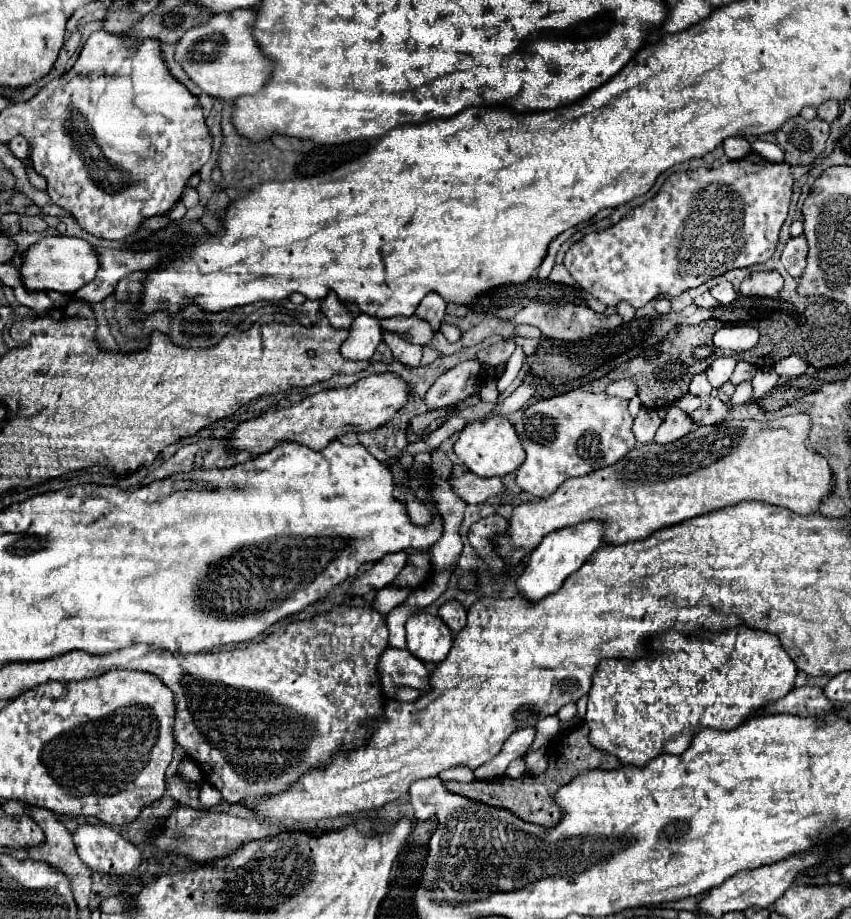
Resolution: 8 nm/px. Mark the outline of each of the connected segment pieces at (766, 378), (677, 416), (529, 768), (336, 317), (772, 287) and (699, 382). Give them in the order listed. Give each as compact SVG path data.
M757 370L755 378L753 378L753 396L747 404L761 400L771 388L777 386L777 382L779 382L779 376L775 374L775 370Z
M675 404L669 406L667 416L663 420L663 424L657 428L653 442L655 444L667 444L667 442L675 442L681 436L689 434L693 428L693 420Z
M529 750L529 752L525 754L525 764L527 773L541 774L541 772L545 770L545 766L547 766L545 750Z
M329 292L327 298L321 302L321 312L323 312L323 316L329 320L329 324L333 328L345 328L347 330L351 326L351 322L353 322L347 306L339 302L335 292Z
M753 272L741 282L739 292L743 296L777 298L781 288L783 288L783 278L779 272Z
M701 372L701 374L697 374L697 376L693 378L693 382L691 382L691 386L689 386L689 392L695 394L695 396L703 396L703 398L713 392L713 388L711 388L705 372Z

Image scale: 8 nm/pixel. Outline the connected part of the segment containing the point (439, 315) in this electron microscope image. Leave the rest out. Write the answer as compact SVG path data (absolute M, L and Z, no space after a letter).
M435 292L427 294L427 296L423 298L423 304L419 304L415 316L417 316L419 320L429 322L431 328L433 328L433 332L437 334L437 332L439 332L439 326L441 326L441 322L443 322L443 318L445 318L445 302L443 302L443 298L437 296Z

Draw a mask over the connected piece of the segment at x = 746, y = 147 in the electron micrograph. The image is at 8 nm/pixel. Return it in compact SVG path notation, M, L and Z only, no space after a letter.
M727 138L723 142L723 148L729 160L737 160L737 158L741 160L745 154L751 152L751 144L745 138Z

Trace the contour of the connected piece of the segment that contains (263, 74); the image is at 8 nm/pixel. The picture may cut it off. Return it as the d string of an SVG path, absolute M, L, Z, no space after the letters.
M253 8L217 14L205 24L185 32L177 42L175 60L183 66L185 74L211 98L233 102L237 96L255 94L267 84L273 64L263 56L251 36L253 22Z

